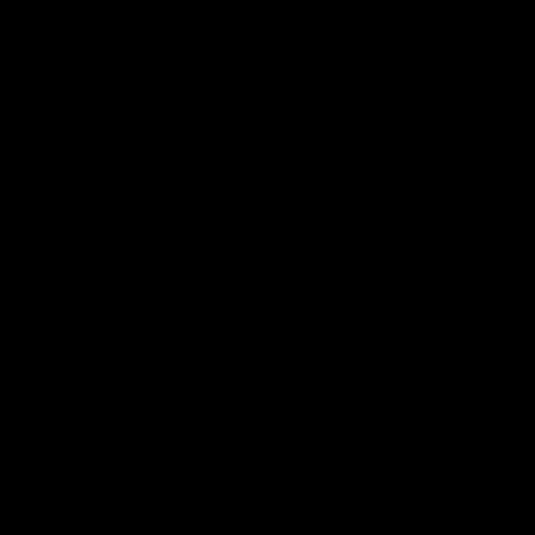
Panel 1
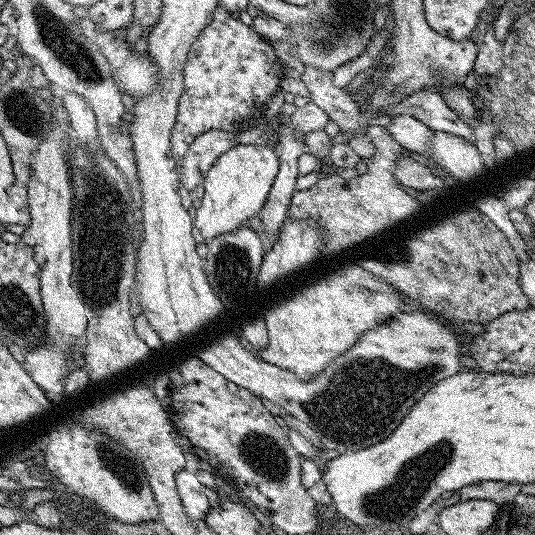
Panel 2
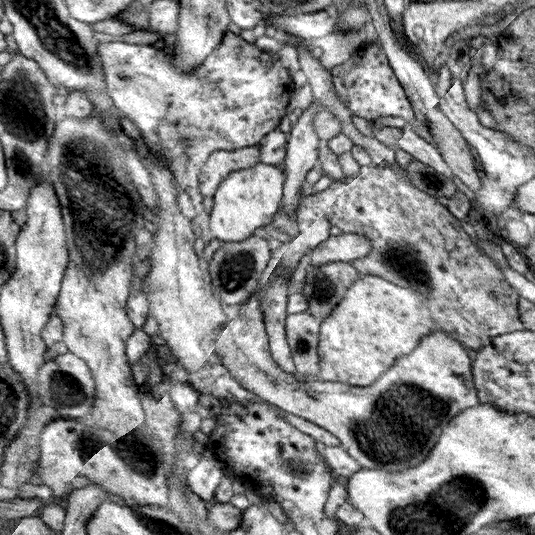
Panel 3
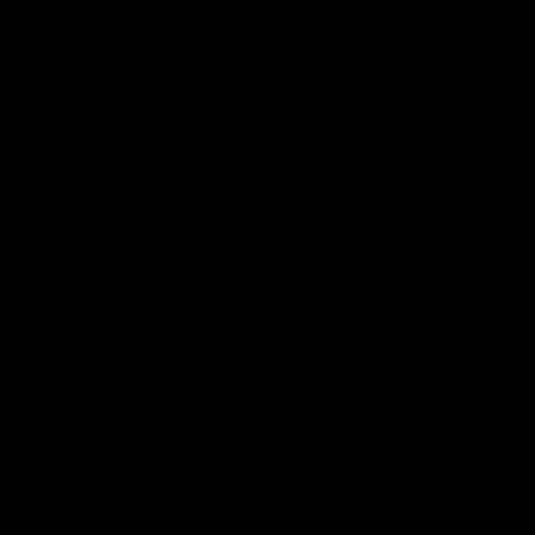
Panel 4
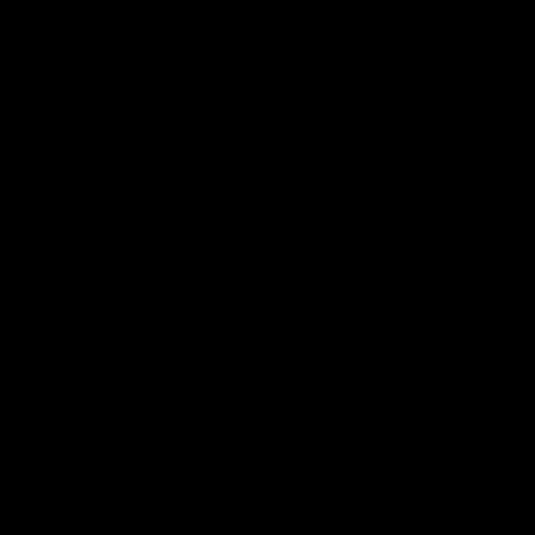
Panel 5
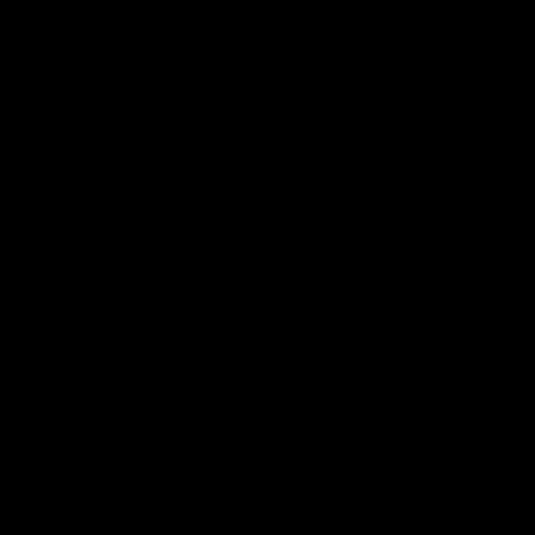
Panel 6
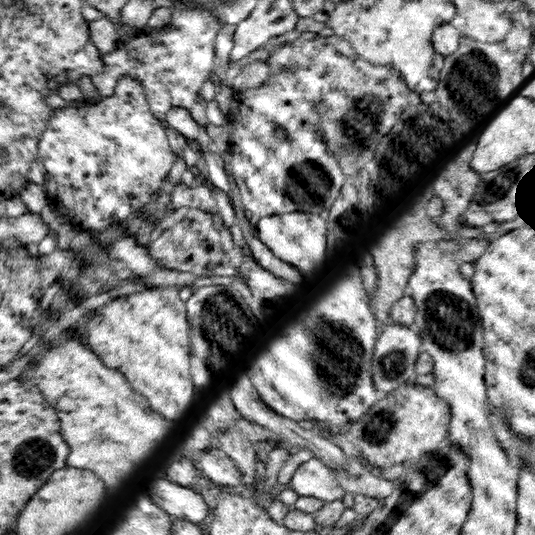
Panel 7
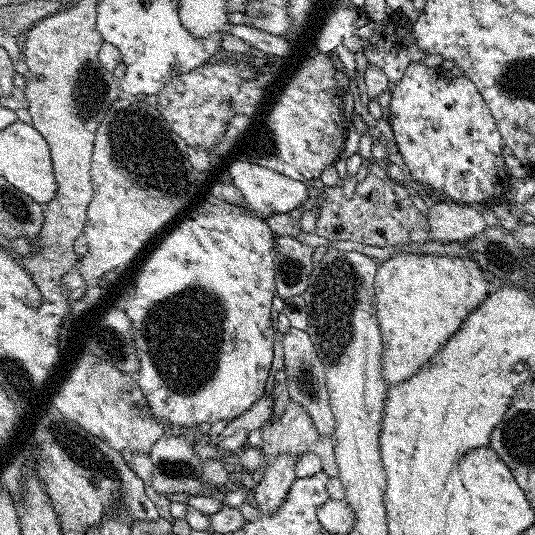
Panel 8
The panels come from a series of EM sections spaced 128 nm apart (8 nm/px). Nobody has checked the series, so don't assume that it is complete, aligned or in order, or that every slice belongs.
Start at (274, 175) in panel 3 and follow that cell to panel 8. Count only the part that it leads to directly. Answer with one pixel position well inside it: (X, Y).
(267, 190)

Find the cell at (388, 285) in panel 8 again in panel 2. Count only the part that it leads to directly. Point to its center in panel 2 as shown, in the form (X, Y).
(311, 307)

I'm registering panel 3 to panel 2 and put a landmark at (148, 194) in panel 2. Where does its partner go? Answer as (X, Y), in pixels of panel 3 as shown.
(144, 201)

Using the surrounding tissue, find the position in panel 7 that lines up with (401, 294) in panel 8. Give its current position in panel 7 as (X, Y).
(157, 327)

